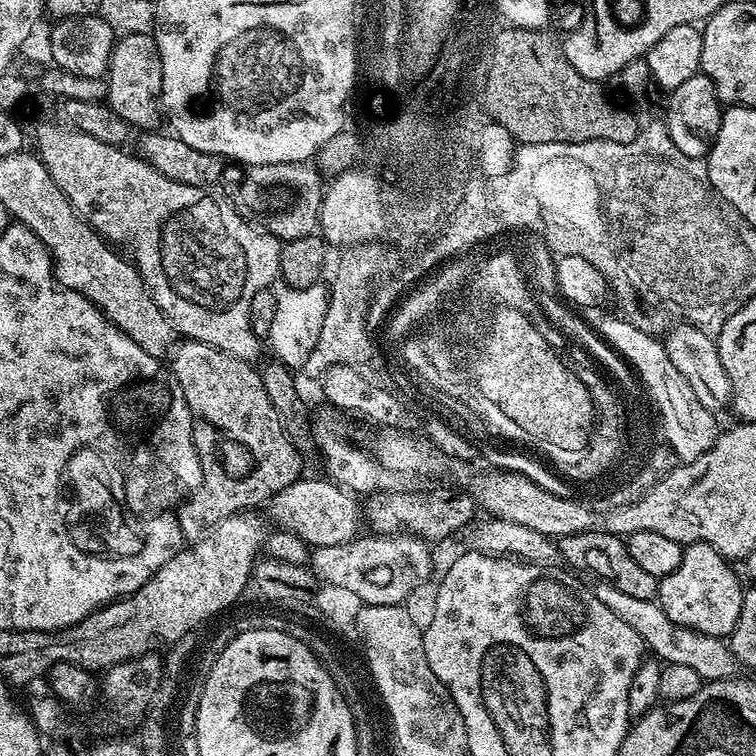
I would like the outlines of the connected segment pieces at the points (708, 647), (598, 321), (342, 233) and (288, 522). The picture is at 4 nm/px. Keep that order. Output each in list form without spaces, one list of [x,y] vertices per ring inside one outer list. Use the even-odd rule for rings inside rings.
[[[597,583],[595,587],[594,595],[602,602],[602,606],[606,606],[606,610],[610,610],[611,613],[618,614],[618,618],[622,618],[622,622],[626,622],[626,626],[630,626],[630,630],[634,630],[638,638],[642,638],[645,649],[655,659],[664,664],[693,669],[704,682],[731,680],[737,675],[736,656],[721,637],[702,634],[698,630],[678,626],[678,622],[670,622],[670,618],[660,609],[656,600],[633,598],[623,590],[614,590],[614,586],[609,584]]]
[[[607,307],[589,308],[586,312],[588,325],[603,336],[605,342],[624,359],[635,375],[638,384],[650,399],[656,403],[660,413],[660,428],[664,431],[663,443],[677,456],[680,462],[696,460],[710,446],[714,446],[720,435],[721,425],[716,425],[717,413],[702,406],[690,388],[690,383],[682,376],[681,371],[674,366],[673,359],[667,354],[665,341],[659,336],[651,336],[647,327],[632,325],[623,314],[607,312]]]
[[[354,167],[341,172],[333,179],[336,181],[329,183],[324,189],[318,232],[329,245],[355,246],[366,241],[377,241],[385,229],[386,216],[382,196],[384,188],[374,173],[360,171],[359,167]]]
[[[301,478],[286,486],[272,499],[267,501],[267,515],[272,515],[271,523],[279,526],[285,532],[298,534],[312,548],[322,546],[338,546],[342,542],[350,542],[362,532],[362,504],[347,488],[333,484],[331,479],[307,480]],[[361,524],[361,528],[360,528]]]

